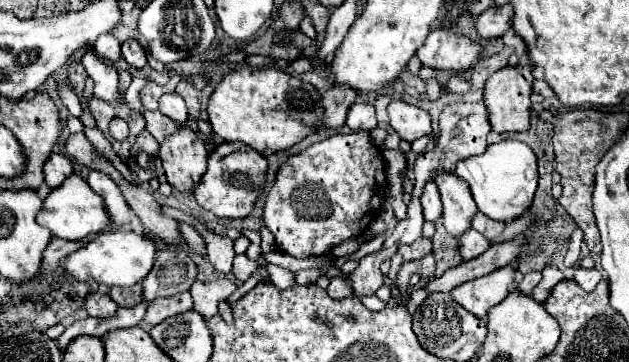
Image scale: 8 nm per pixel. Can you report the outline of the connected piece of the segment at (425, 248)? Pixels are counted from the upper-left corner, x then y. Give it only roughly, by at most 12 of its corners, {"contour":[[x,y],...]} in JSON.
{"contour":[[419,238],[413,244],[401,244],[391,258],[395,282],[403,262],[419,260],[431,252],[431,240]]}

